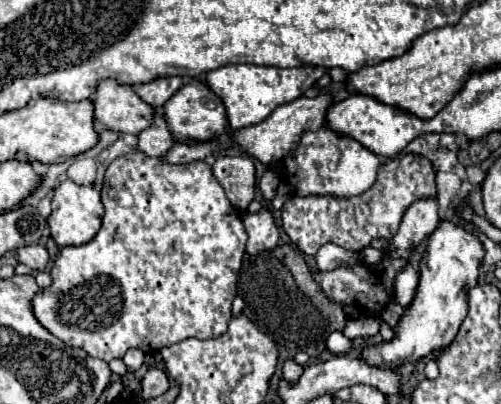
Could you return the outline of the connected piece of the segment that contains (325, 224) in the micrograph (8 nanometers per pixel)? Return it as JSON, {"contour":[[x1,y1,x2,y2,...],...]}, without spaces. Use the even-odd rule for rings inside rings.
{"contour":[[404,154,384,162,376,182,358,196,292,196,282,206,282,228,304,254,314,256,318,248,328,242,360,252,376,238,390,240,398,232,400,220,412,202,436,196,434,174,432,164,424,156]]}

